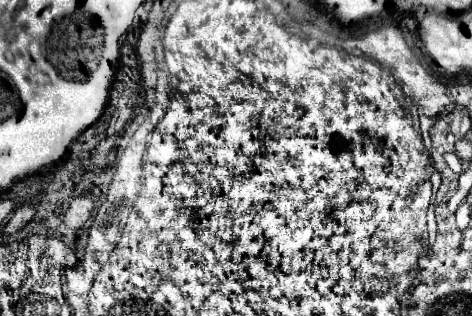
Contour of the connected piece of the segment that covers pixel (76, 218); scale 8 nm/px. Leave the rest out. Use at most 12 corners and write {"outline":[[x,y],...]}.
{"outline":[[76,198],[66,226],[78,232],[92,216],[94,200]]}

